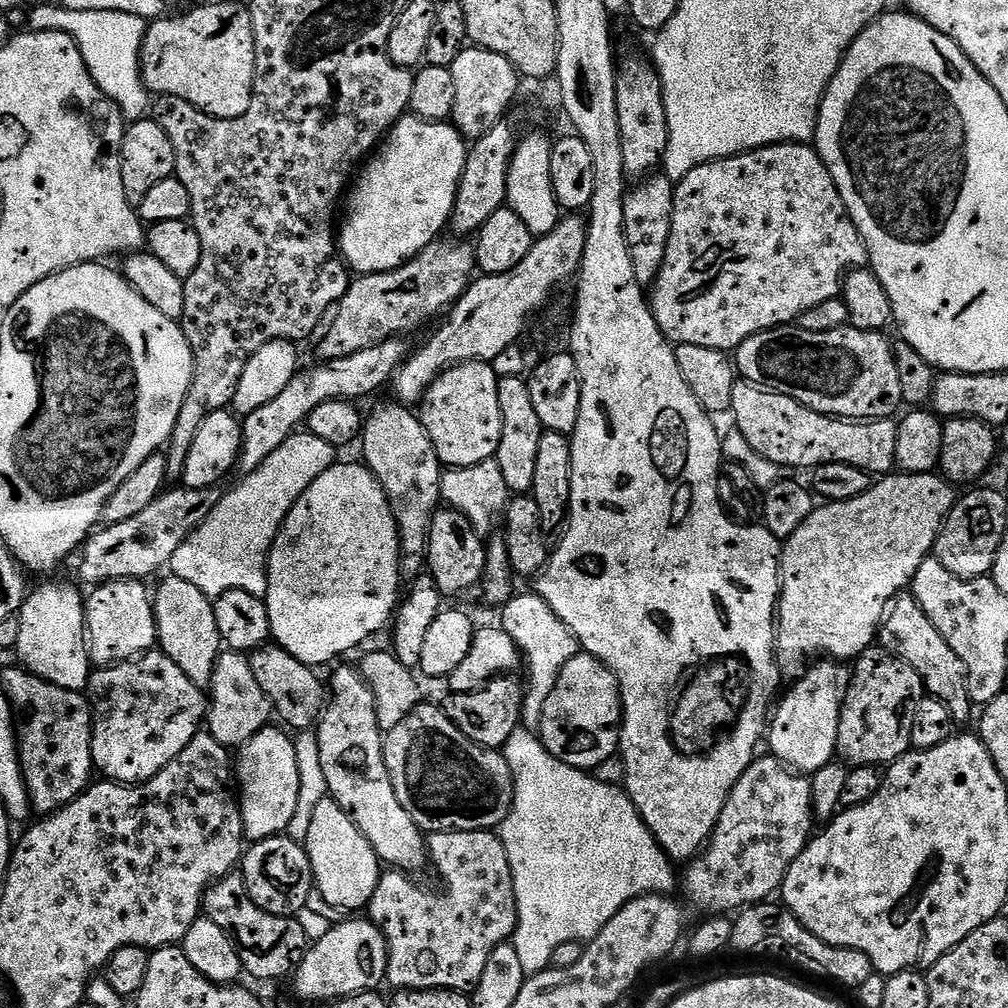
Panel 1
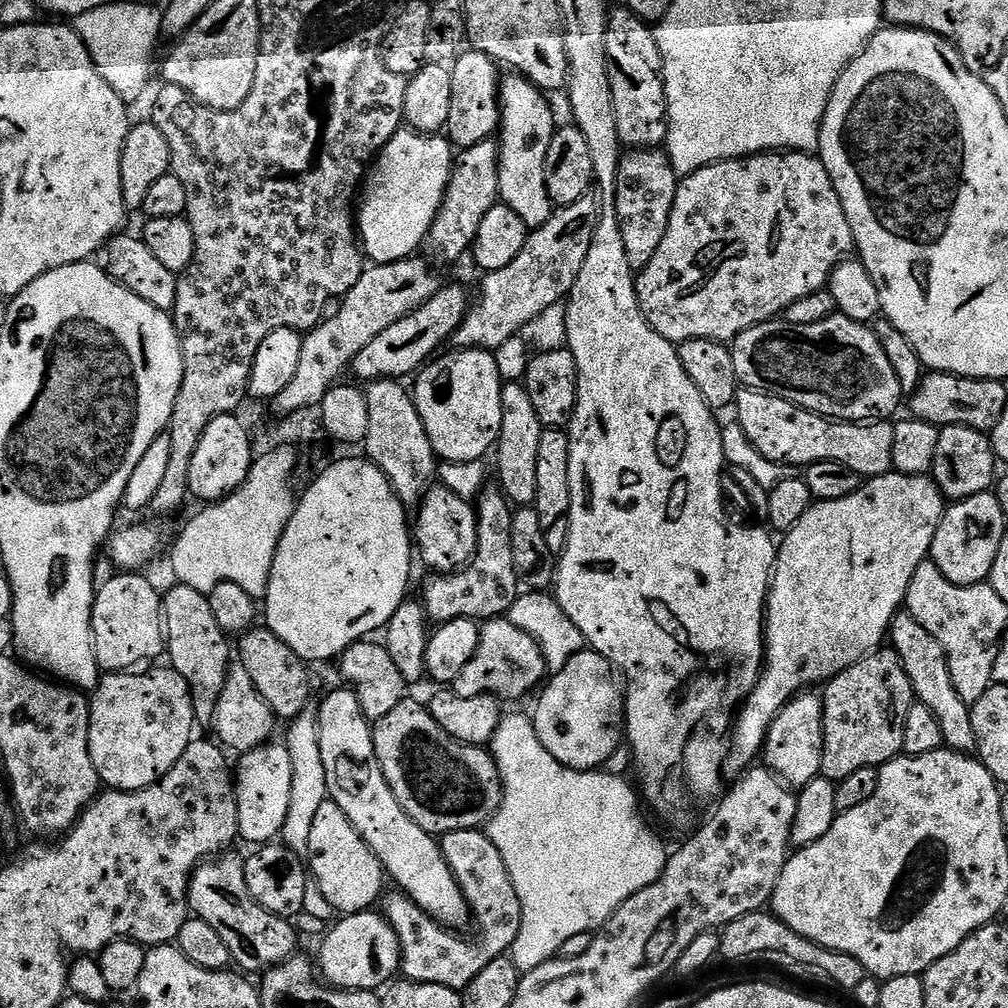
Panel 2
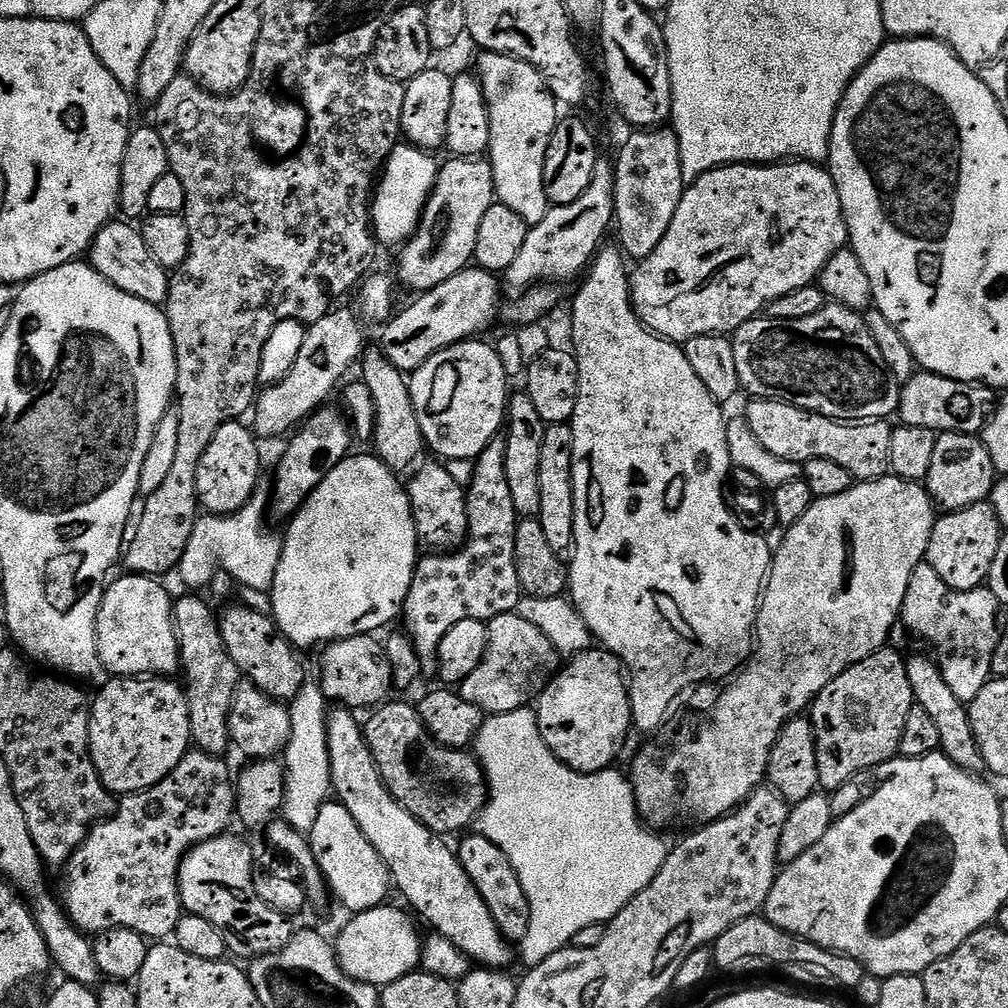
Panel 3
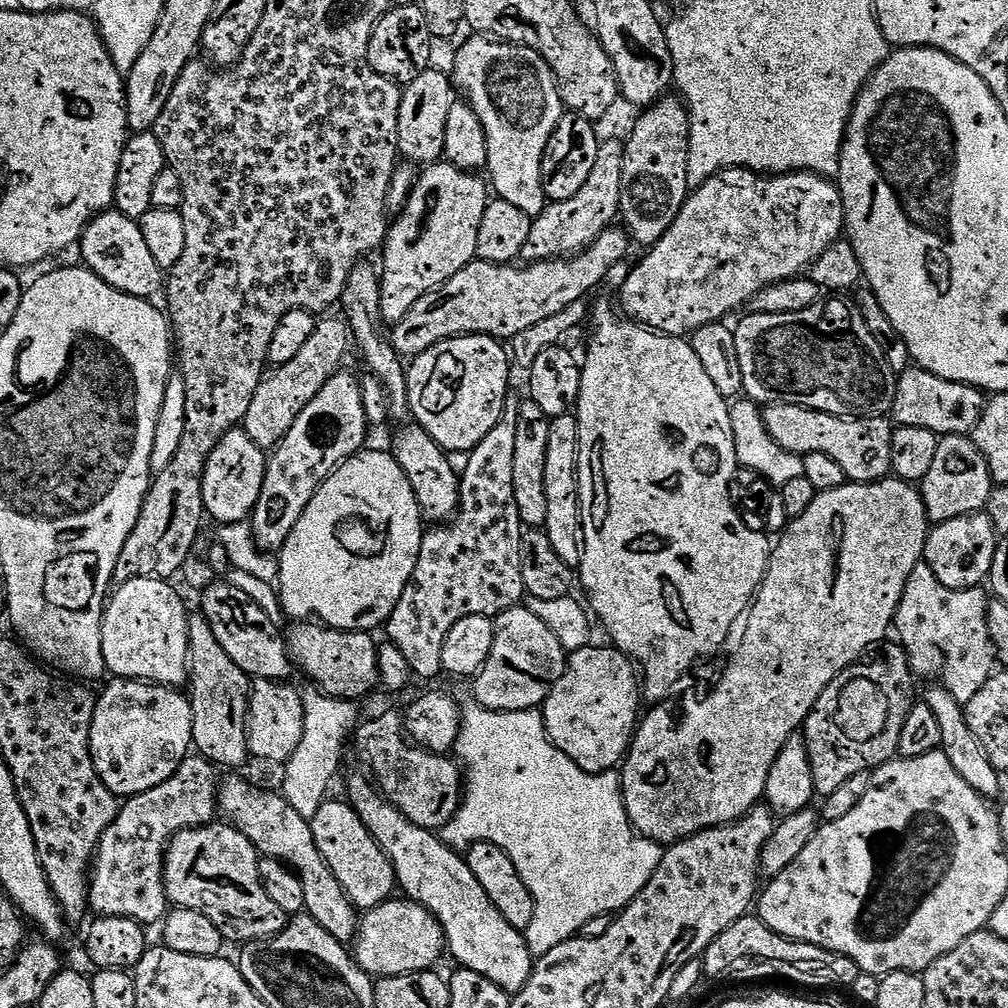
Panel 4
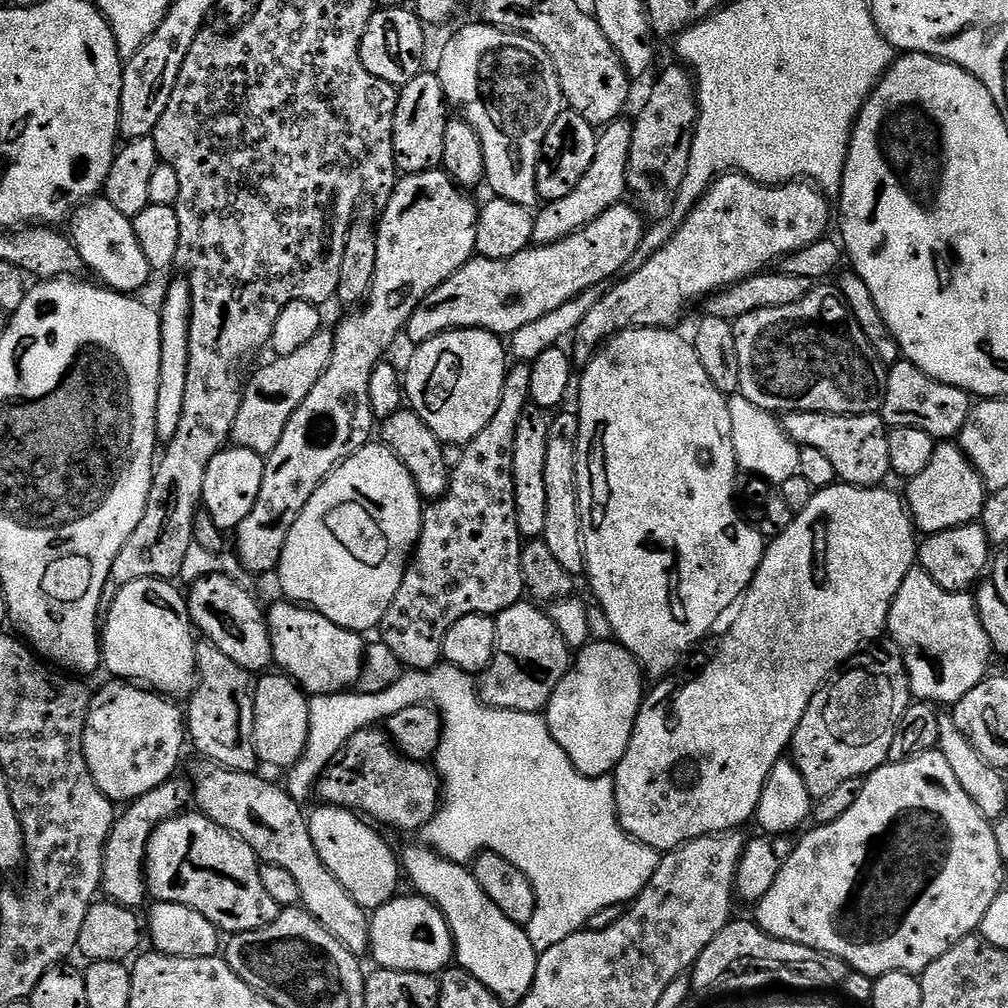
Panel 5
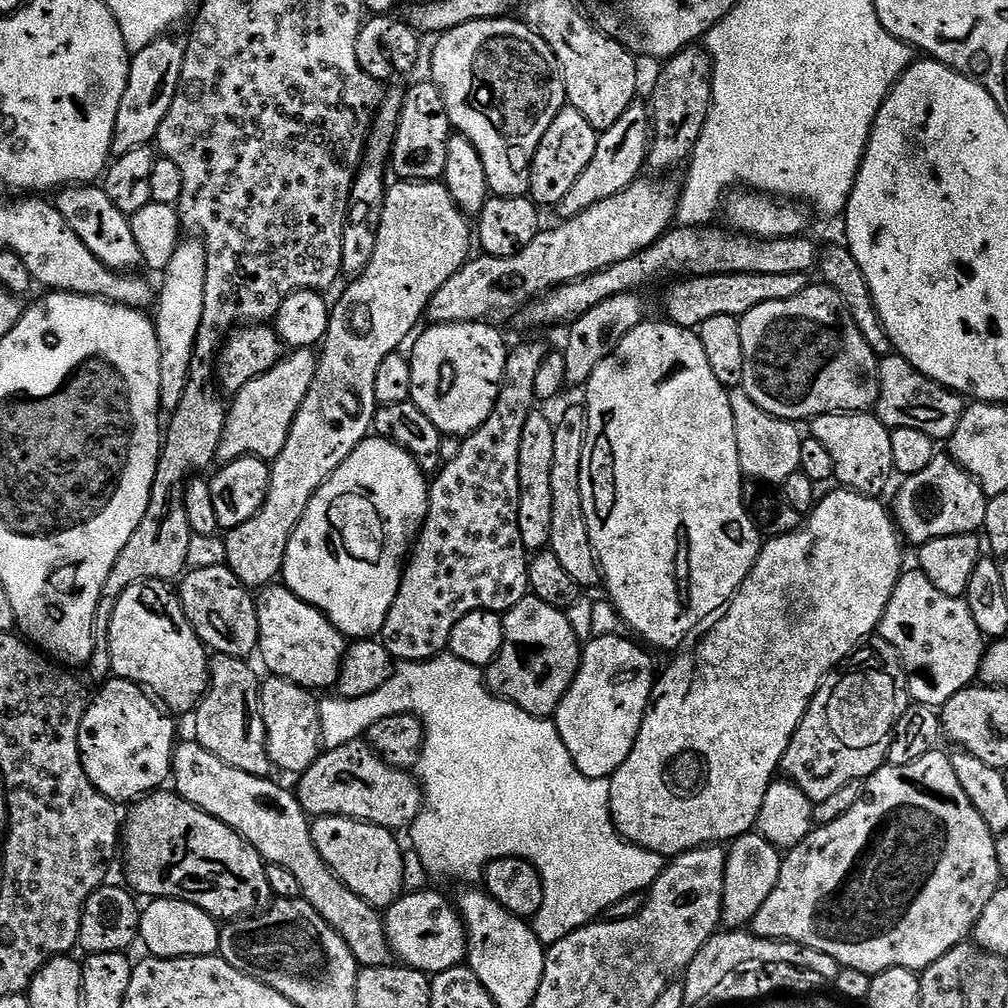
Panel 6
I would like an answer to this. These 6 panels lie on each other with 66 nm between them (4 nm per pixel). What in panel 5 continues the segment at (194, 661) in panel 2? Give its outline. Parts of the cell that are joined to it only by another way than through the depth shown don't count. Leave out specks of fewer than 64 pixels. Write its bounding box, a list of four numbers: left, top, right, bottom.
[186,642,258,772]

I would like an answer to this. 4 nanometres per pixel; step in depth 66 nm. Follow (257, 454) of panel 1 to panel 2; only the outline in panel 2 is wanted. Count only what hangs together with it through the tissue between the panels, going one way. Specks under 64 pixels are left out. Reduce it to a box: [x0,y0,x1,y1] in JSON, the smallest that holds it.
[350,285,470,382]

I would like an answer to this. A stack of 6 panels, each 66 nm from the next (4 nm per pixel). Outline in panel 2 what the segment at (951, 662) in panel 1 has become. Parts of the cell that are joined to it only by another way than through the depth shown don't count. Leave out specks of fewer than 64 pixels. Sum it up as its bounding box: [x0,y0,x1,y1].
[890,610,976,754]

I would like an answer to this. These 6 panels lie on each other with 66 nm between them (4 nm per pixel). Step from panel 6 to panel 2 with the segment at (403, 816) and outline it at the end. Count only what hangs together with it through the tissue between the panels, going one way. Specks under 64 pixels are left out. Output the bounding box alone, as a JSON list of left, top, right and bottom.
[372,698,504,838]

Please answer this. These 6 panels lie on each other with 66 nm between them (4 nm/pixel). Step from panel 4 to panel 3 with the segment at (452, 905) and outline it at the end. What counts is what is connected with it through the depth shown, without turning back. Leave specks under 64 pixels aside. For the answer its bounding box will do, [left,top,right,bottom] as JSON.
[327,706,514,970]

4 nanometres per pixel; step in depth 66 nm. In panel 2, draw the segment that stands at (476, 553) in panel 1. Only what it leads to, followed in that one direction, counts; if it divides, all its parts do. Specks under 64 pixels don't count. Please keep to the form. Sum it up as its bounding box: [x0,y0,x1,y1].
[414,486,478,574]

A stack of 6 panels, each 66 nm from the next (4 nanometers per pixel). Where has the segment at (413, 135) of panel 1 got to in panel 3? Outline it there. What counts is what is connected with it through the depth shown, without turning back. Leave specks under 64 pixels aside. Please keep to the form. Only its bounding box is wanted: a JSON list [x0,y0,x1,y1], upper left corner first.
[372,142,438,245]

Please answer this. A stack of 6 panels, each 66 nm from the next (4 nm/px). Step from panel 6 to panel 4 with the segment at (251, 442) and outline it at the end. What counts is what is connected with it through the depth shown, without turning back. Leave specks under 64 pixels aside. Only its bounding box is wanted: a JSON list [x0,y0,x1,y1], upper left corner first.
[242,318,350,449]

